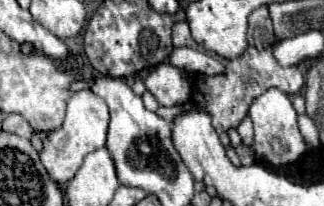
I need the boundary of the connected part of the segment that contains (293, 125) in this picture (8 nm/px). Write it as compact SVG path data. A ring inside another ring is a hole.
M276 87L268 89L266 93L262 93L260 97L256 97L252 101L248 115L250 115L252 123L254 123L252 149L254 149L256 161L268 163L272 167L284 167L284 165L296 163L308 151L308 145L302 139L298 123L296 123L296 111L292 107L290 97L284 91L280 91Z

